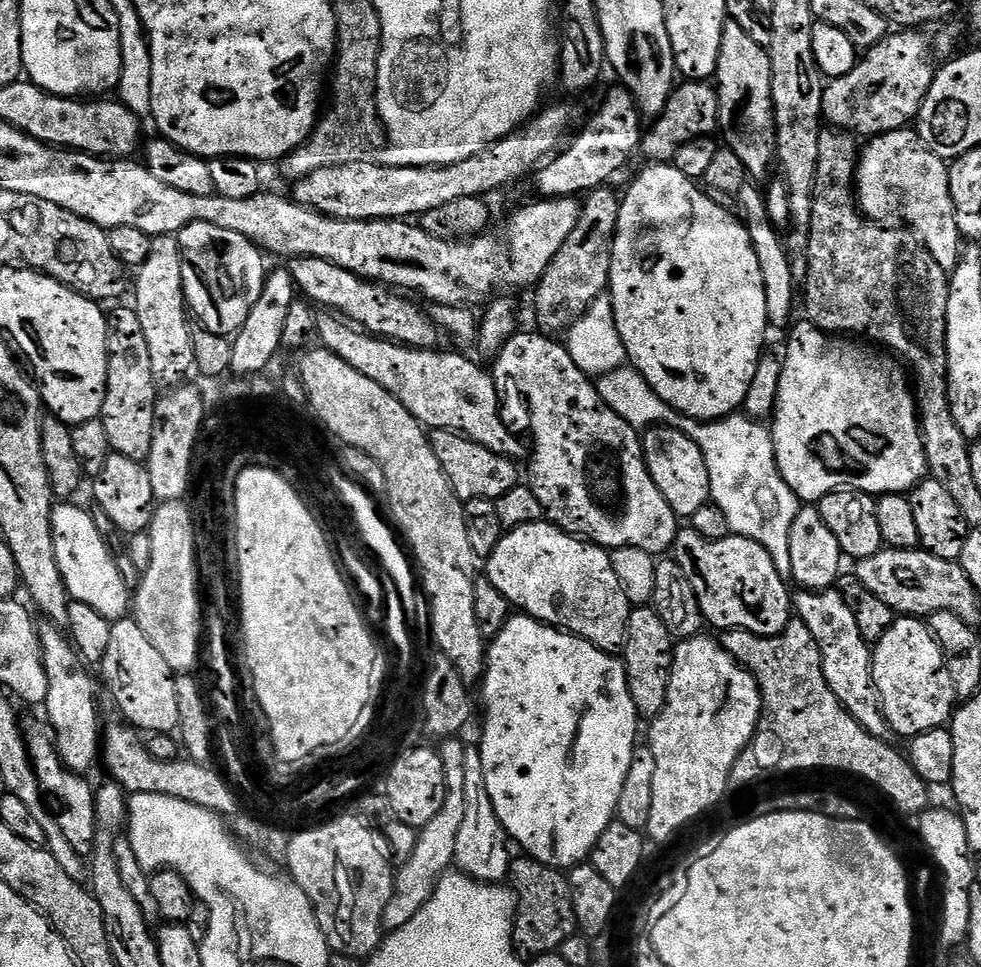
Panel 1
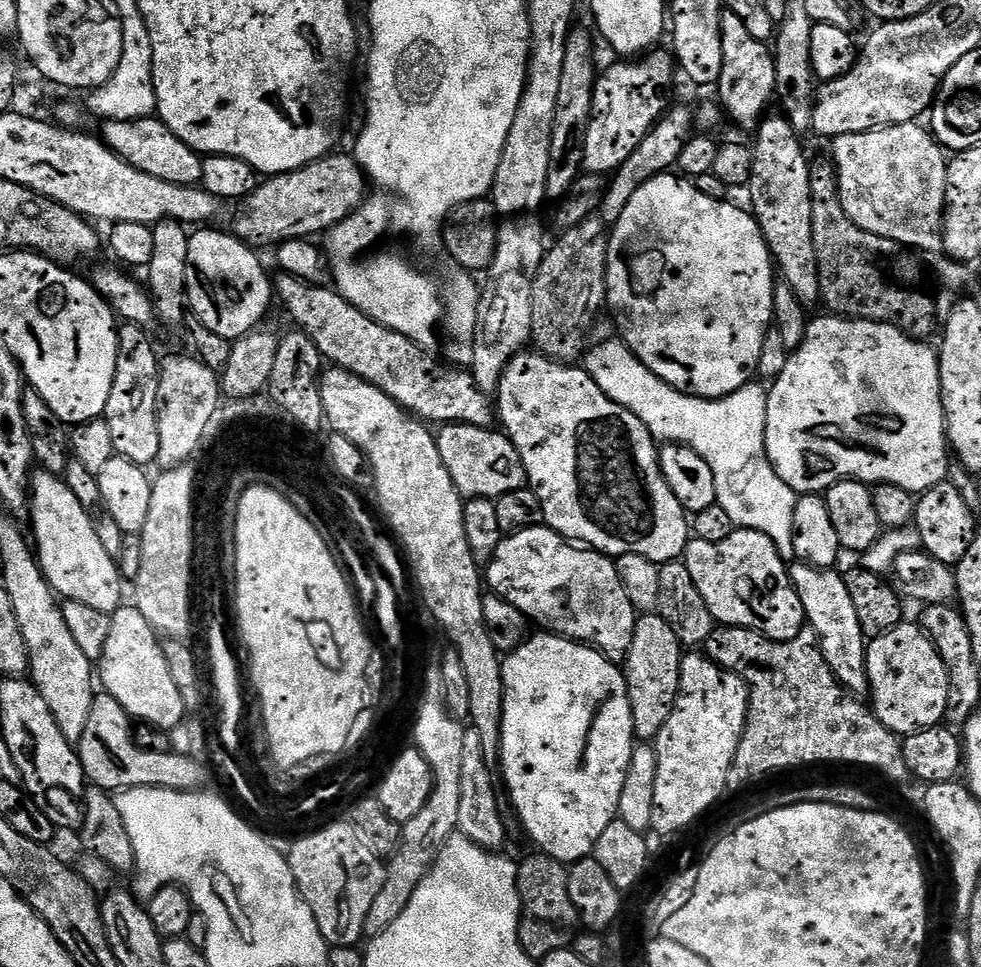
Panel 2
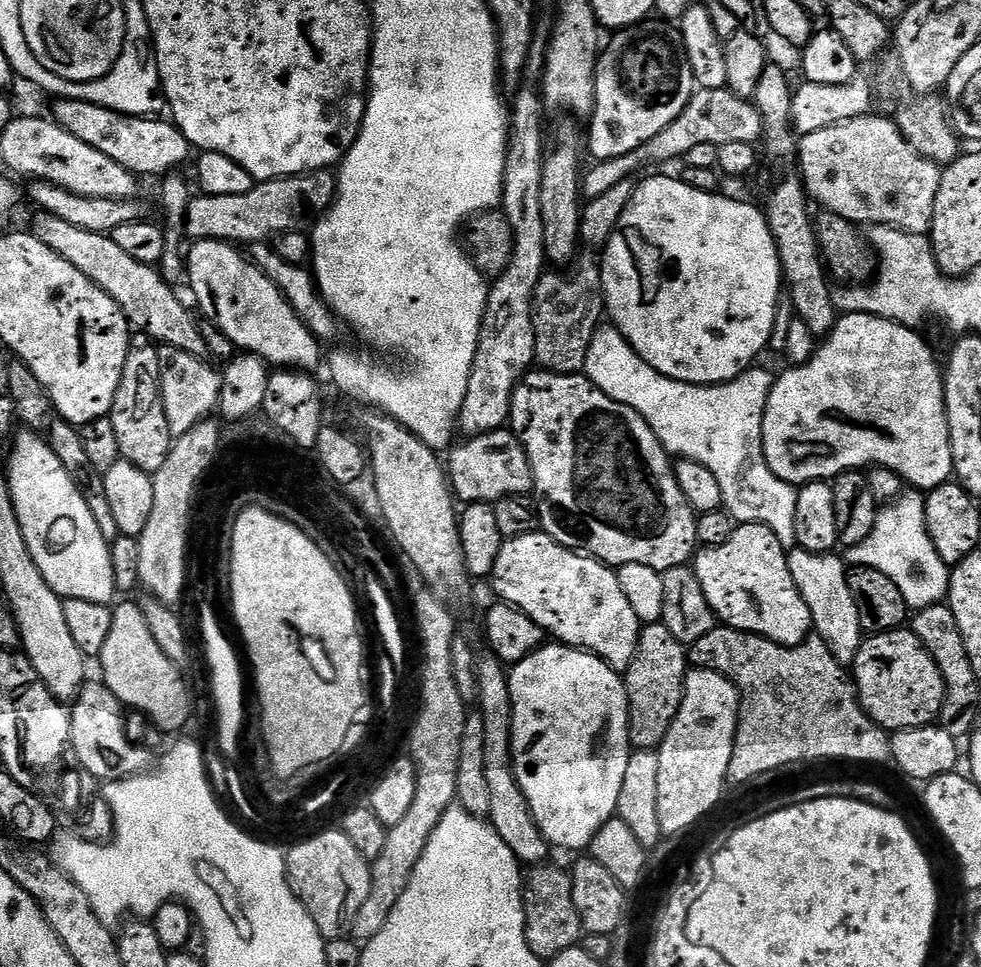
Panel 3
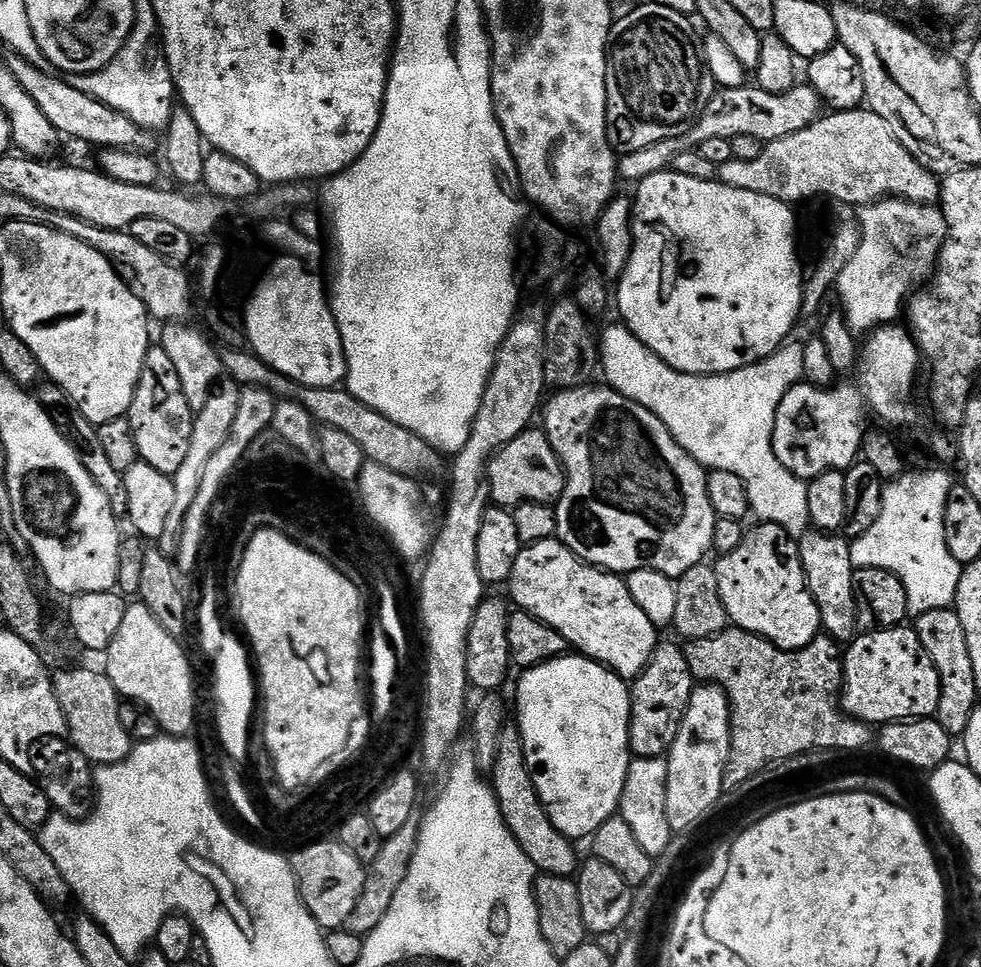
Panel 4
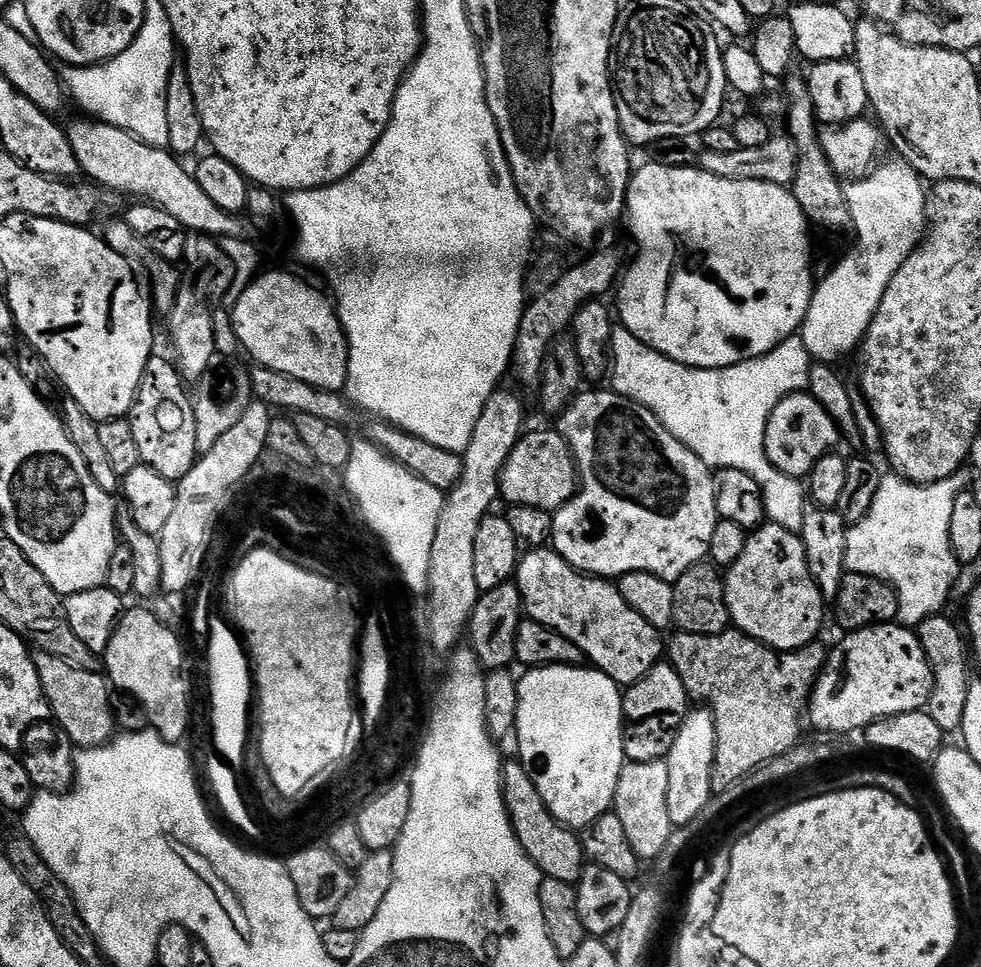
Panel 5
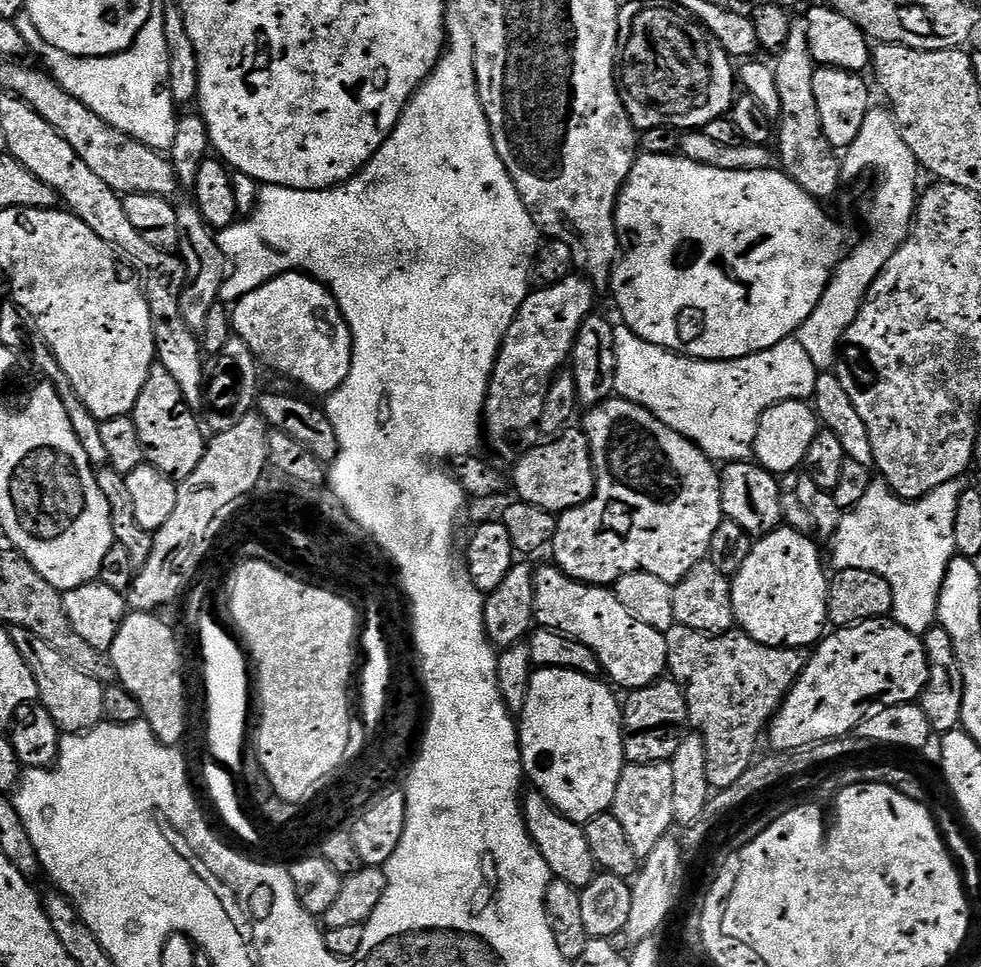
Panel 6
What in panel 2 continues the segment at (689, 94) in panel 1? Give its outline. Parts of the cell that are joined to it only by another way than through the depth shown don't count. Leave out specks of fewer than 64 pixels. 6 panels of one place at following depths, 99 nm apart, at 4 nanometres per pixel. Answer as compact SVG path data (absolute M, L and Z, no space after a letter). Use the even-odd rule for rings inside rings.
M669 107L646 134L646 138L642 138L642 142L634 146L634 154L630 154L630 158L626 158L626 162L622 162L622 166L611 173L598 209L598 215L605 225L616 224L618 218L622 218L622 210L626 210L626 202L634 198L634 194L643 184L676 168L678 154L682 154L682 146L686 146L686 142L693 134L693 109Z

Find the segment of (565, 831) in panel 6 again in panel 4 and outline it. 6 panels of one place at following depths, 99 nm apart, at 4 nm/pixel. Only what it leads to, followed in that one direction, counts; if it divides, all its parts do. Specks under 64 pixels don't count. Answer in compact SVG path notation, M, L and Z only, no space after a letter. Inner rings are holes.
M505 723L504 728L500 731L500 737L496 743L494 766L490 769L490 787L496 793L496 801L505 826L510 830L510 834L514 834L518 846L522 846L526 858L530 858L537 873L545 876L571 877L578 868L576 852L572 849L575 848L573 841L563 836L552 825L543 802L538 798L524 761L524 747L520 741L520 730L515 723Z

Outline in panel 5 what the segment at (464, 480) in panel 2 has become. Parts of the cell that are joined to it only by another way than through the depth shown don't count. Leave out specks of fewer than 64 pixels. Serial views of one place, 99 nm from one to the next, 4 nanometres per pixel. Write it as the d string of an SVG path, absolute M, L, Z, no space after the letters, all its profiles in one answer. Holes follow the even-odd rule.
M559 431L530 432L521 435L506 458L506 466L500 471L500 496L505 500L505 505L518 508L530 506L554 514L570 503L576 494L578 465L572 457L568 441Z

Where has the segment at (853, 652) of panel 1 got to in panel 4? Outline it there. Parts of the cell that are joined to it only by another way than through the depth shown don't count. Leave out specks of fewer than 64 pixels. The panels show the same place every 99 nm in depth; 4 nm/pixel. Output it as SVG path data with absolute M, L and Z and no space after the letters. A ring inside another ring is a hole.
M808 530L799 537L798 555L804 571L808 592L820 611L820 627L837 642L848 642L857 635L856 607L852 594L852 550L843 535L829 534L819 530ZM805 535L805 536L804 536ZM804 536L804 537L803 537Z

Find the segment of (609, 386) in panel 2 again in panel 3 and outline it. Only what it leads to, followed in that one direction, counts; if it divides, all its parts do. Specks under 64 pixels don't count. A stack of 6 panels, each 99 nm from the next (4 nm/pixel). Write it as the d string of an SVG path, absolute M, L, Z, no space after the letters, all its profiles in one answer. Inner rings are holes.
M604 324L596 330L591 340L583 373L596 388L606 393L608 397L642 414L643 420L654 430L660 445L669 454L706 466L706 470L714 474L722 490L723 507L733 520L740 524L764 524L770 530L774 530L778 542L787 545L794 534L794 506L796 505L797 489L782 478L778 478L774 470L770 470L764 457L762 426L774 376L773 373L770 374L766 369L759 367L753 366L738 378L725 384L701 386L678 382L676 379L666 378L665 375L659 374L629 346L627 340L613 325Z

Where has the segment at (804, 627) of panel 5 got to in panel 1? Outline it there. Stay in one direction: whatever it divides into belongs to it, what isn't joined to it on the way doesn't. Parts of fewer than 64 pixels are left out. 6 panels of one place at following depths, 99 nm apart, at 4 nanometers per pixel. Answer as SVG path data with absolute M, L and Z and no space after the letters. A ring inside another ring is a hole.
M684 526L677 531L671 551L678 566L682 566L686 573L686 578L690 578L690 586L694 586L694 594L698 594L698 606L711 627L713 624L719 630L745 628L759 636L776 636L794 619L794 596L791 591L788 593L789 581L778 574L774 558L770 558L770 554L758 542L735 534L718 542L710 542L690 526Z

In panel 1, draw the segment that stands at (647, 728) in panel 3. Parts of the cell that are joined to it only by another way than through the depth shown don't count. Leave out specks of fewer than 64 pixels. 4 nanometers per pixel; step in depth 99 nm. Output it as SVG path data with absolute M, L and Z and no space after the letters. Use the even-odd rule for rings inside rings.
M651 606L633 607L628 619L628 636L624 639L622 659L626 678L630 686L630 698L634 698L637 717L641 721L651 722L666 706L666 694L670 686L672 673L672 653L674 637L670 630L658 618L655 608Z

